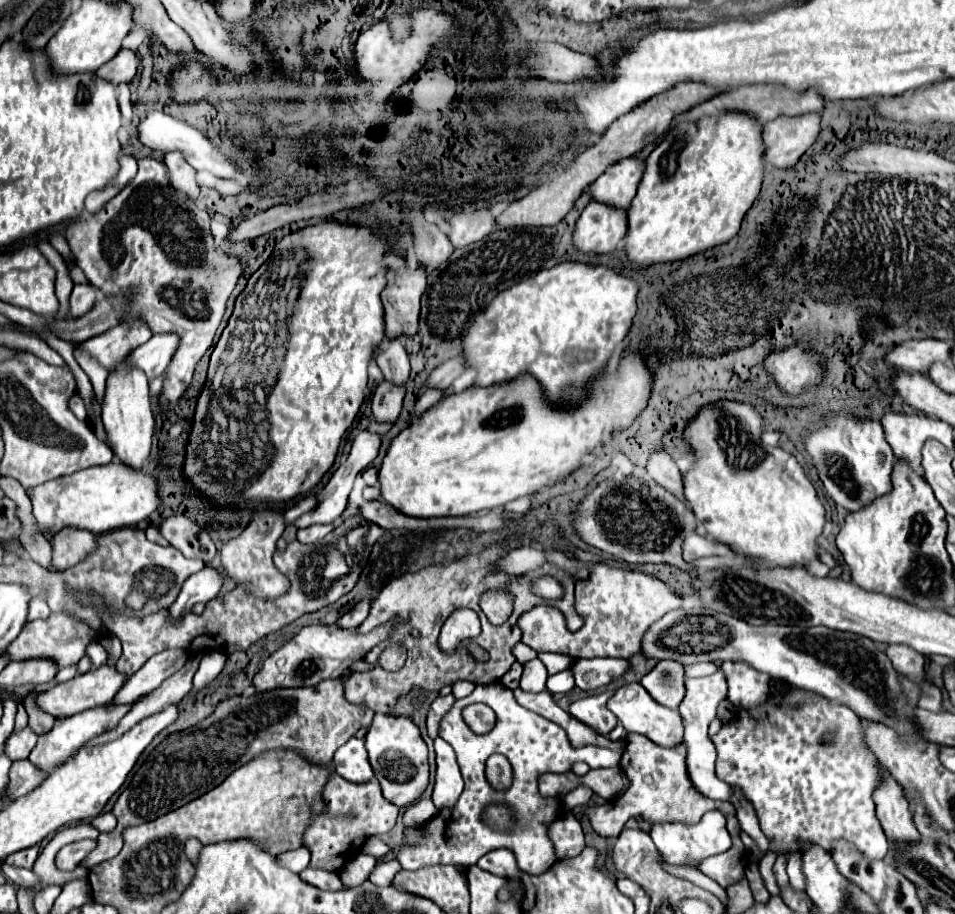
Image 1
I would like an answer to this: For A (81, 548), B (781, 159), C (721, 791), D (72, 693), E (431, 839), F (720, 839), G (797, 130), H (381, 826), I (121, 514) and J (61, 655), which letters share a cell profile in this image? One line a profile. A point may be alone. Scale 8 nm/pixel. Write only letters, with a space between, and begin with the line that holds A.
A
B G
C
D
E
F
H
I
J

